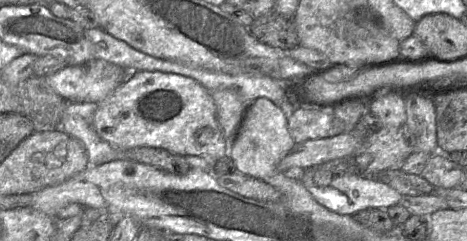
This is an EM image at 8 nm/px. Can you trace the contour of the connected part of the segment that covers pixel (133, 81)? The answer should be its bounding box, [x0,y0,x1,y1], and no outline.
[93,71,229,161]

